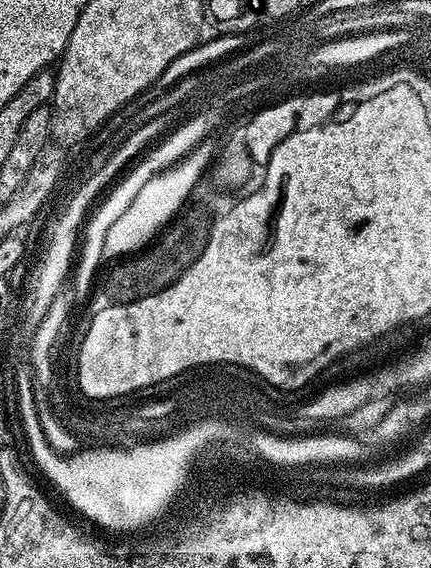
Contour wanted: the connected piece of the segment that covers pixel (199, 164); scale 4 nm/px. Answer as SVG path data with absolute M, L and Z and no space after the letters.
M208 135L190 151L190 153L159 174L149 175L146 182L137 190L131 204L114 226L114 238L106 238L103 250L107 261L115 261L135 253L148 246L159 230L165 229L178 211L185 205L187 198L194 190L195 184L205 177L206 171L213 165L218 152L217 137Z

